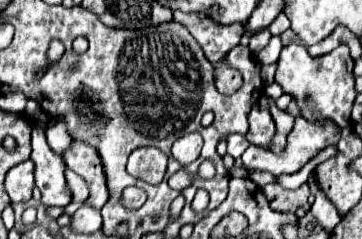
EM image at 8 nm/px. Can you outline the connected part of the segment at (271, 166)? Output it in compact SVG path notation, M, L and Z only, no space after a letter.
M295 100L291 101L286 111L296 117L294 128L292 128L292 140L288 140L286 150L284 150L282 154L274 154L272 150L266 150L266 148L248 146L246 152L240 156L240 158L242 158L242 164L244 164L248 170L264 170L264 172L270 172L270 174L274 174L274 176L294 174L294 172L298 172L304 164L308 164L312 158L316 158L316 155L321 150L330 145L337 144L339 141L341 129L331 120L319 120L318 122L310 123L308 120L300 118L300 111Z

